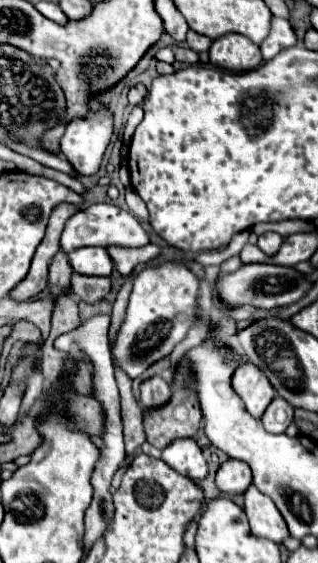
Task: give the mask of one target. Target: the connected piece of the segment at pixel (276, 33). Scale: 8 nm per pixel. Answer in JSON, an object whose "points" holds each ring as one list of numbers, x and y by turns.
{"points":[[273,19,271,21,271,31,269,35,263,39,261,43,261,53,263,53,263,59,269,61,273,59,281,49,287,49,287,47,293,47,297,43,297,37,295,37,295,31,293,27,289,25,287,19]]}

